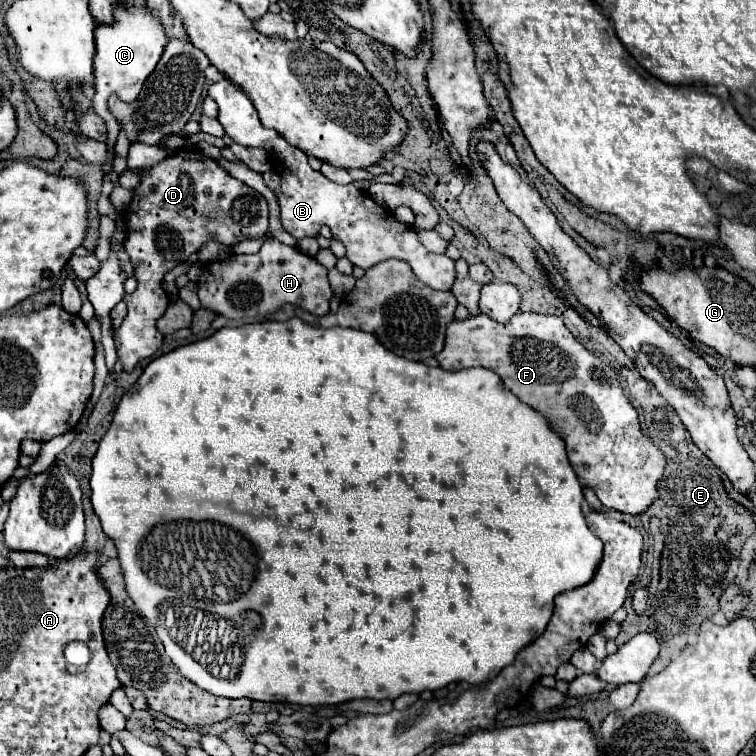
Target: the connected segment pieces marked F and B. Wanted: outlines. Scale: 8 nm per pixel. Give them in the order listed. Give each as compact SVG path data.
M518 312L508 324L494 322L486 314L468 316L464 320L452 320L446 328L446 342L440 354L436 354L438 364L444 370L462 370L472 366L484 366L496 372L504 386L524 404L544 414L550 428L566 442L568 460L576 476L590 486L606 508L614 508L626 514L642 514L656 498L656 484L662 478L666 456L640 432L638 412L624 396L616 372L604 364L600 358L590 354L564 326L558 316Z
M222 78L220 82L212 84L212 86L208 88L208 96L212 96L212 98L216 100L216 104L218 104L218 122L222 124L224 132L226 132L236 144L264 148L264 150L270 154L272 160L282 162L282 170L286 170L286 172L282 172L282 186L280 186L280 192L278 192L280 220L282 220L284 228L286 228L292 236L296 236L298 240L300 240L300 238L306 238L306 236L316 236L318 230L320 230L320 226L326 224L326 226L332 230L332 236L338 238L338 240L346 246L348 260L350 260L354 266L366 270L366 268L370 268L370 266L374 266L374 264L378 264L378 262L382 262L382 260L400 258L400 260L406 260L406 262L414 268L414 274L416 274L426 286L432 286L432 288L436 288L436 290L450 290L450 288L452 288L452 284L454 284L454 280L456 280L456 268L454 268L454 260L452 260L452 258L448 258L446 254L434 254L434 252L430 252L428 248L424 248L424 246L420 244L418 236L416 236L416 230L414 230L412 226L406 226L406 224L398 222L392 214L388 216L384 208L380 208L378 204L374 204L374 202L370 200L370 196L364 196L364 194L368 194L368 192L356 190L352 184L346 184L346 186L336 184L336 182L328 180L322 172L312 170L310 164L308 164L306 154L304 154L300 148L288 144L276 130L262 126L262 122L260 122L260 118L258 118L258 114L256 114L256 108L254 108L252 102L248 100L248 96L246 96L242 90L238 90L230 80Z

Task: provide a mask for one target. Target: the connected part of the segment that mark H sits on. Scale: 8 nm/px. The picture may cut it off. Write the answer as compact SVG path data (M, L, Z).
M266 240L258 254L232 254L220 262L206 264L198 280L198 298L202 308L212 310L228 320L266 318L284 304L294 304L314 316L328 314L332 288L326 278L328 270L312 256L278 240Z

